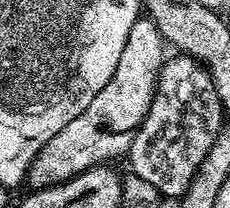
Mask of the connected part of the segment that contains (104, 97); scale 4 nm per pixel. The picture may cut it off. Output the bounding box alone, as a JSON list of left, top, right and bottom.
[26,17,166,191]

